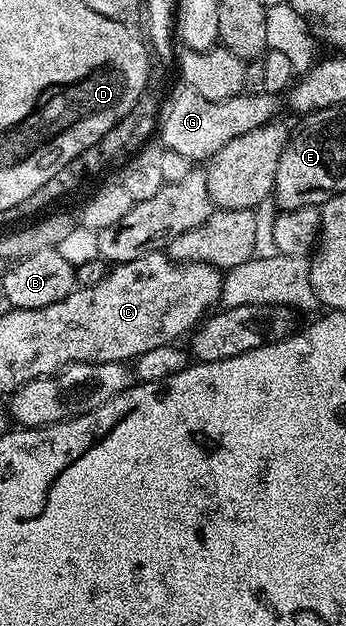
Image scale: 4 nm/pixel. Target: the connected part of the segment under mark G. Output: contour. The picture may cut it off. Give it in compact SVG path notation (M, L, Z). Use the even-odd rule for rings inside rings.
M180 87L177 93L163 98L158 118L158 141L164 149L178 151L178 155L186 155L193 163L206 163L226 143L238 139L238 135L246 135L246 131L261 129L277 120L280 109L275 93L239 93L237 97L211 101L191 87Z

